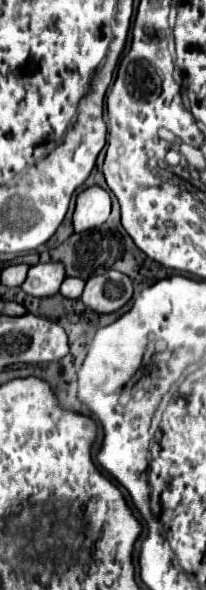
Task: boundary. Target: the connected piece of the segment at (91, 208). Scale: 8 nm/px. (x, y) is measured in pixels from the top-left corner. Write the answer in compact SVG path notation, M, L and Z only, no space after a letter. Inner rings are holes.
M94 185L84 189L76 199L74 209L74 231L86 231L102 225L110 215L110 195L102 187Z

